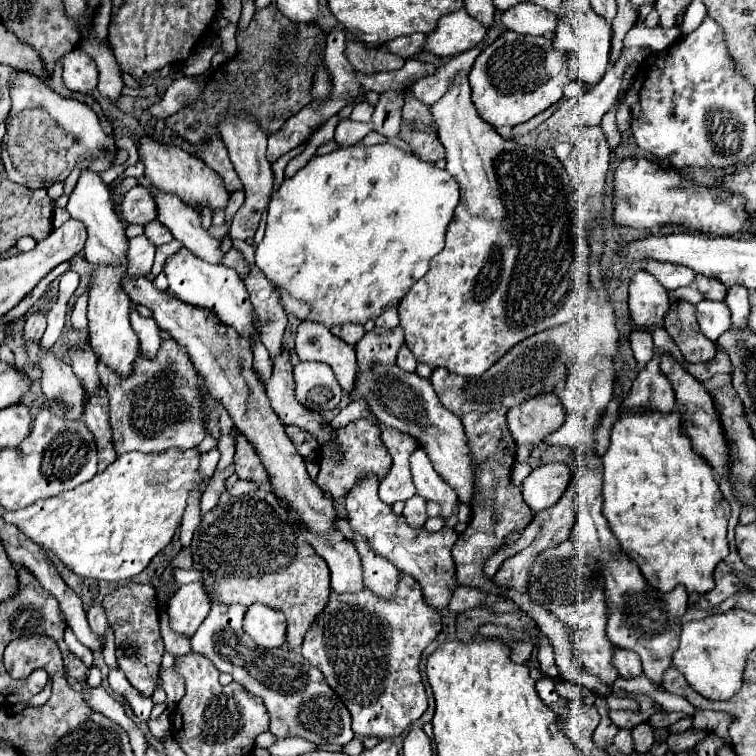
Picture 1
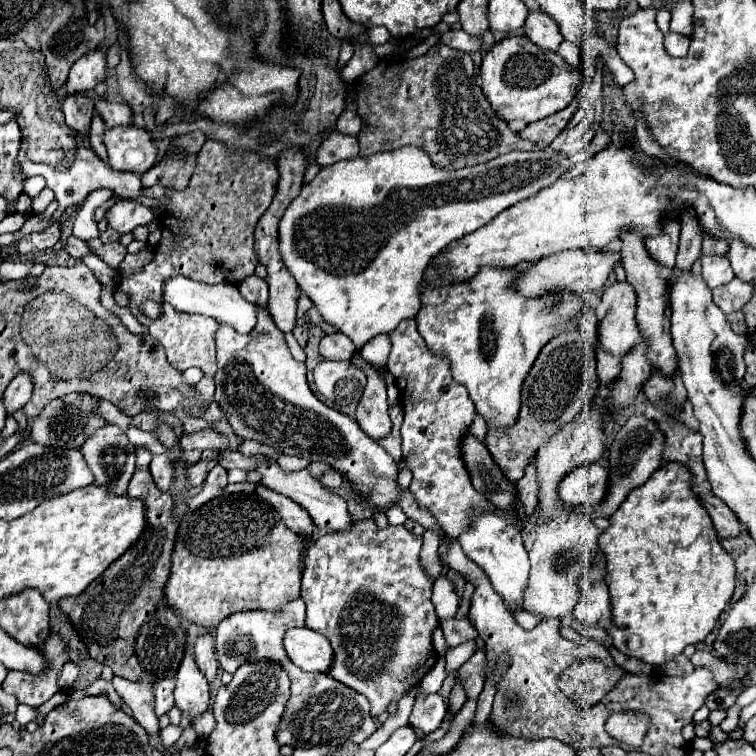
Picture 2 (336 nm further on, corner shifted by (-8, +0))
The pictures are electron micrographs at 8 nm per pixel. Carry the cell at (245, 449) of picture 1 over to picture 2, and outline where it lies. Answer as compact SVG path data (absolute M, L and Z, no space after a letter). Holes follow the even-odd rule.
M262 484L256 486L256 494L262 500L266 500L282 516L282 520L286 522L288 528L292 528L294 532L300 532L300 534L308 536L308 540L312 538L314 524L312 524L312 518L306 514L306 510L302 506L298 506L294 500L290 500L290 498L286 498L282 494L276 494L276 492L268 490Z

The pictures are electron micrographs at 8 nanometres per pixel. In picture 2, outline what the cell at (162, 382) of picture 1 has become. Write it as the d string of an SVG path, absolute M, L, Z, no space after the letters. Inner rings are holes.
M154 455L152 462L150 462L150 472L152 472L152 478L154 478L156 486L158 486L162 492L166 492L168 486L170 486L170 482L172 482L174 478L173 468L167 457L165 455Z

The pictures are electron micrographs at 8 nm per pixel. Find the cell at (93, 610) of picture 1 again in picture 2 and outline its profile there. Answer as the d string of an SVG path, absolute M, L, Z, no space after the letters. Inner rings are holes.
M114 676L112 684L114 684L116 694L132 708L134 718L138 720L138 724L150 734L150 744L154 748L158 748L160 726L158 726L158 718L154 714L154 704L152 704L154 702L152 684L150 682L126 680L122 676Z

